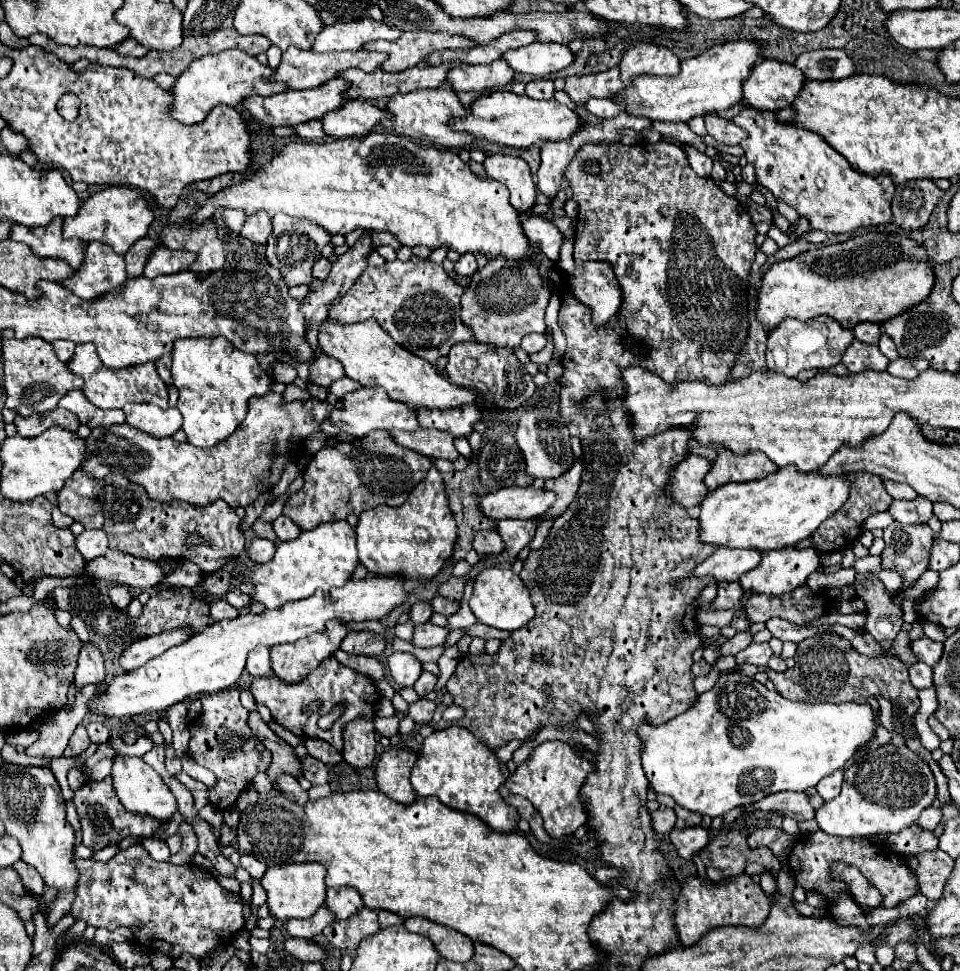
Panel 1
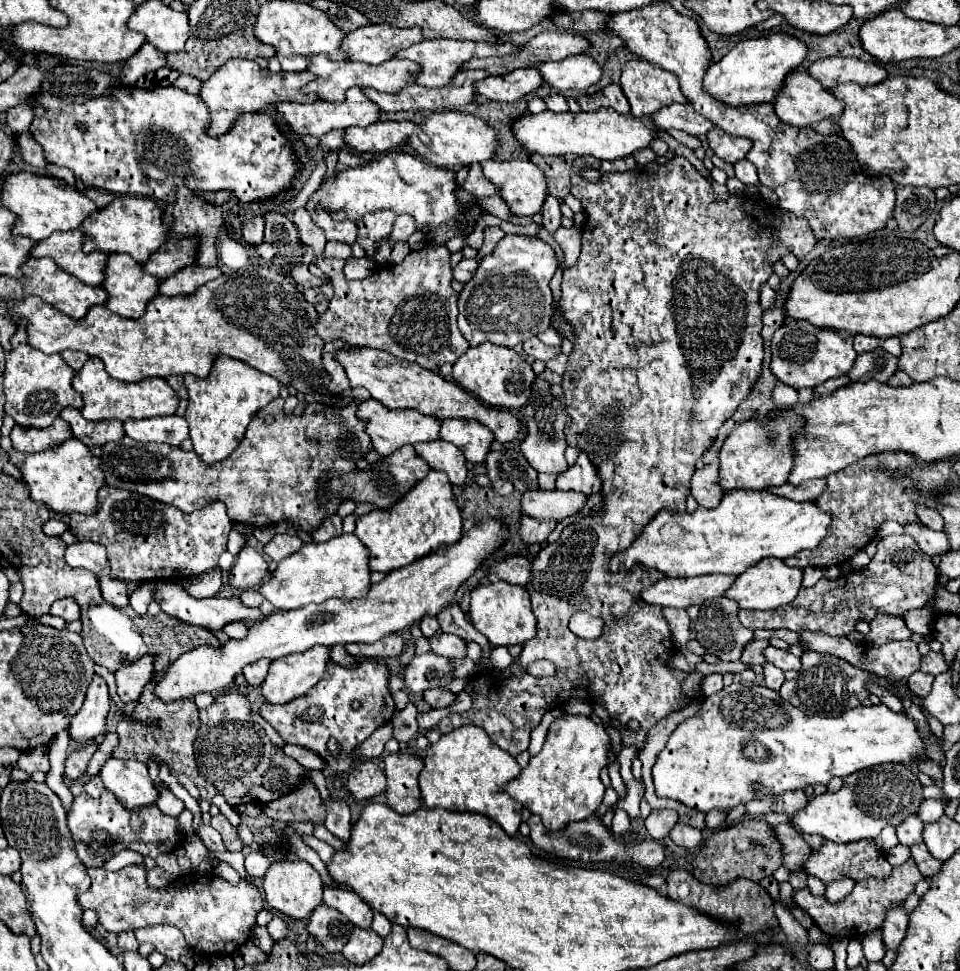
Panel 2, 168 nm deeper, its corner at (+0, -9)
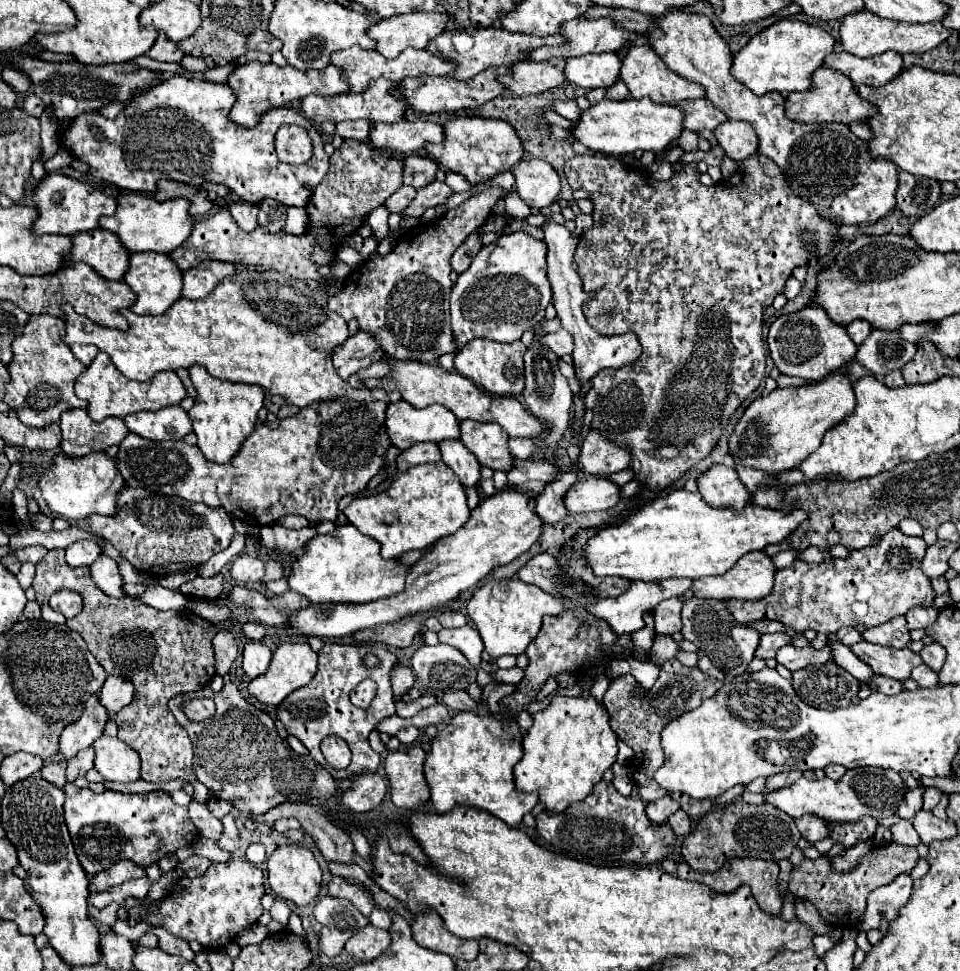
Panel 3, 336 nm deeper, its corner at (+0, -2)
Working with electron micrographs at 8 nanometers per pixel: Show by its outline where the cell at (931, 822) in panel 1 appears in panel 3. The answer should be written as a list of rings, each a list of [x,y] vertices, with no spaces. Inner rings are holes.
[[[926,787],[926,791],[924,791],[924,809],[932,811],[932,809],[938,805],[940,797],[942,797],[942,791],[940,791],[940,789],[936,789],[936,787]]]

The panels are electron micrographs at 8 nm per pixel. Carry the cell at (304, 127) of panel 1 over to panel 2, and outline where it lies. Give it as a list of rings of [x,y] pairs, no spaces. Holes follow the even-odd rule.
[[[334,130],[334,132],[328,132],[324,136],[320,136],[320,146],[324,150],[340,150],[344,144],[344,130]]]

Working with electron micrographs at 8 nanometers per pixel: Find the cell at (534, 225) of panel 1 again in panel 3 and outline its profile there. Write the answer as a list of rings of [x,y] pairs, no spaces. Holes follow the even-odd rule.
[[[524,231],[498,237],[492,245],[478,251],[472,265],[460,273],[452,287],[452,331],[458,349],[476,337],[506,343],[520,339],[524,331],[534,329],[544,319],[550,299],[552,291],[546,279],[546,245]]]

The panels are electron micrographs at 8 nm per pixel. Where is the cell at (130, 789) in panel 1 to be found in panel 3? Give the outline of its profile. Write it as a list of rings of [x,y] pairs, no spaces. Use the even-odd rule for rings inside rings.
[[[102,735],[94,741],[96,749],[96,771],[106,781],[138,781],[140,779],[140,757],[138,753],[128,747],[126,743],[120,743],[118,737]]]

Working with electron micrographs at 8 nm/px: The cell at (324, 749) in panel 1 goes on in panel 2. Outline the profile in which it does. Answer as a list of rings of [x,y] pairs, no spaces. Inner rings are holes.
[[[388,722],[388,724],[380,726],[378,730],[374,730],[374,734],[364,744],[360,744],[354,754],[360,756],[360,758],[378,758],[378,756],[382,756],[384,744],[390,738],[392,738],[392,724]]]

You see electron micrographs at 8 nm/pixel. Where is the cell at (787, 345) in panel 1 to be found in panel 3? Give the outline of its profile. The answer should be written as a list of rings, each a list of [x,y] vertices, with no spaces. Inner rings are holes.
[[[808,305],[790,315],[778,315],[770,323],[768,349],[774,365],[784,375],[794,375],[810,381],[820,381],[834,371],[840,371],[858,353],[858,345],[850,339],[846,327],[836,325],[828,319],[822,307]]]

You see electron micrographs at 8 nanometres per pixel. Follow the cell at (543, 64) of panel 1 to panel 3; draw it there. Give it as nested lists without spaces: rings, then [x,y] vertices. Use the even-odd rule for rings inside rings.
[[[588,53],[566,59],[564,77],[584,89],[610,87],[620,73],[620,57],[616,53]]]

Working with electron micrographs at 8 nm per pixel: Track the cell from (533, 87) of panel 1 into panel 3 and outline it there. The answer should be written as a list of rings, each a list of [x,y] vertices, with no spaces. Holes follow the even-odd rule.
[[[556,101],[556,103],[552,103],[552,109],[554,109],[558,115],[570,119],[572,123],[580,117],[580,109],[578,109],[576,101],[568,101],[568,103],[564,103],[564,101]]]

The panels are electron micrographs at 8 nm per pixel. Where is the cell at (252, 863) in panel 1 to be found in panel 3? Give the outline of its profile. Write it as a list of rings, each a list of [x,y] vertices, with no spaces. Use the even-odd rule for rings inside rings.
[[[252,843],[248,849],[246,849],[246,859],[254,865],[262,865],[264,859],[266,859],[266,851],[264,851],[264,845],[262,843]]]

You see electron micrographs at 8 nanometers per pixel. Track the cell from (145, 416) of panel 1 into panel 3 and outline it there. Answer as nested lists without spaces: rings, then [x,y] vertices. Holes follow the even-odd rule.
[[[172,405],[152,413],[132,413],[124,421],[132,433],[152,441],[184,439],[192,431],[188,413],[180,405]]]

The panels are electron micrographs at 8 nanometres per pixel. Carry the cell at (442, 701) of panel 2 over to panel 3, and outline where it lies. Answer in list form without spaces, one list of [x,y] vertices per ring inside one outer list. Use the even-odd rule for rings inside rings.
[[[460,689],[460,691],[444,691],[442,701],[444,701],[444,705],[448,705],[454,711],[472,711],[478,705],[464,689]]]

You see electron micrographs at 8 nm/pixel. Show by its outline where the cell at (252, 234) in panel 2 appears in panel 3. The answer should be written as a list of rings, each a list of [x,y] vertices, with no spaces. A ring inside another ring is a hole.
[[[232,203],[230,205],[230,213],[234,217],[234,221],[244,229],[244,231],[254,231],[258,221],[258,205],[250,205],[250,203]]]

